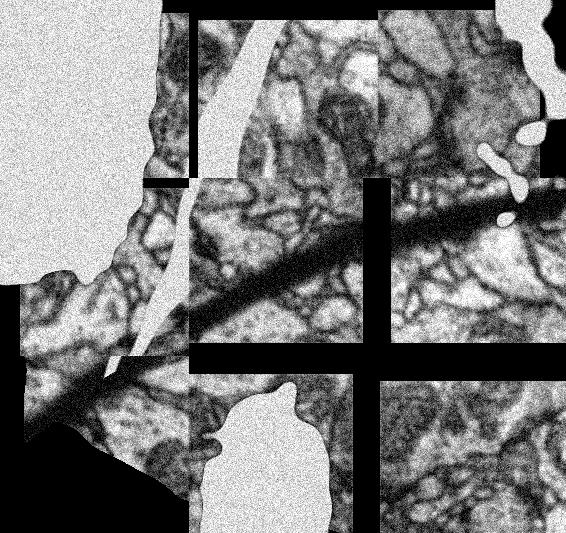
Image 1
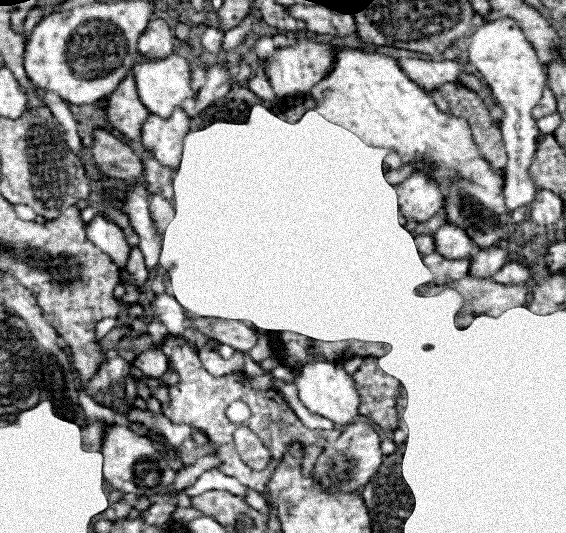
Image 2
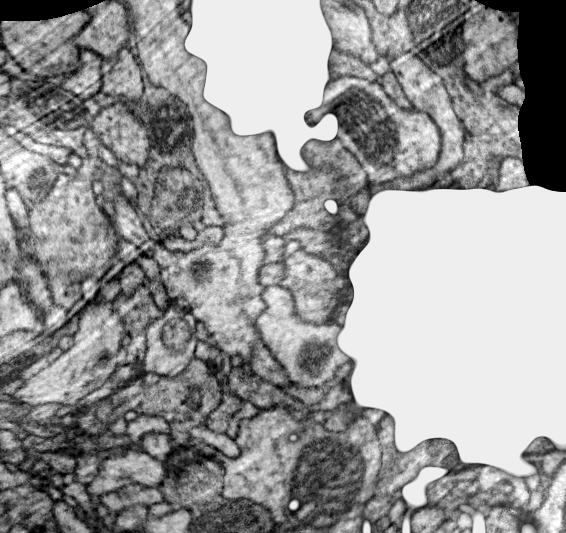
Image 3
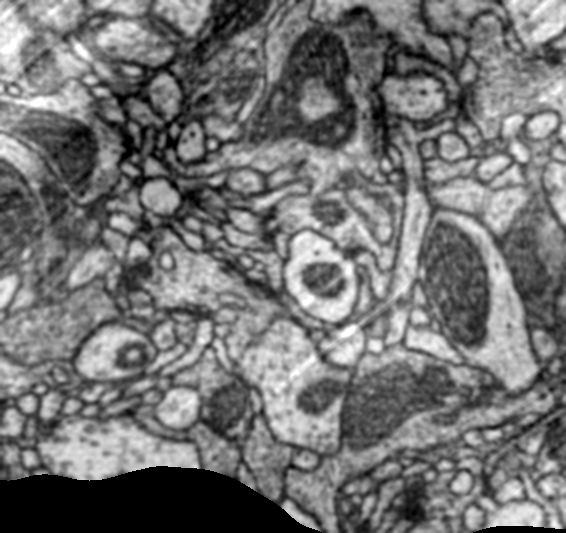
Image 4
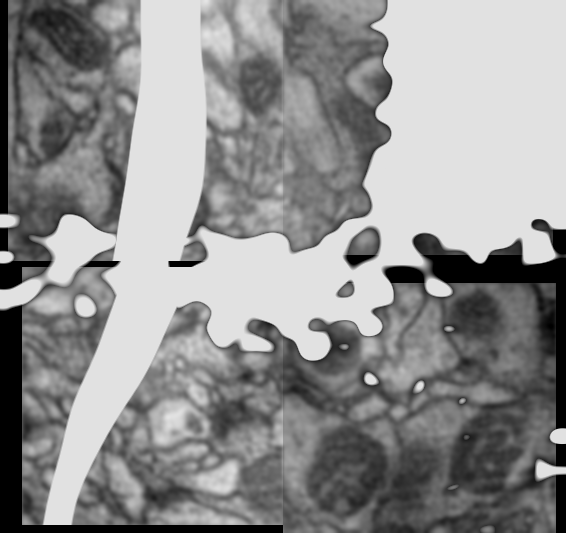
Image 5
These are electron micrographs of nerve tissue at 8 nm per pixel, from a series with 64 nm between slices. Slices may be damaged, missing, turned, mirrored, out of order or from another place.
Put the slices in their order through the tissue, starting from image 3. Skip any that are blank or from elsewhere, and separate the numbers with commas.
3, 5, 1, 4, 2

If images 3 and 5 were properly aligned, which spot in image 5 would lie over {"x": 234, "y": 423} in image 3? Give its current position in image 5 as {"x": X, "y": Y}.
{"x": 276, "y": 374}

